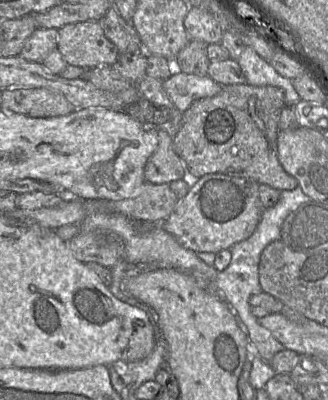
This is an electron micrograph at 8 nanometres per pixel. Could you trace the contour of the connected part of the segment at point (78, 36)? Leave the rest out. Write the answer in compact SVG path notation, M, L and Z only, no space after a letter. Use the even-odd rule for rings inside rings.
M99 20L77 22L59 28L56 49L68 65L84 69L111 66L119 56L117 47L107 39Z

